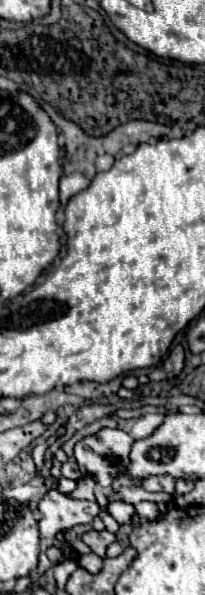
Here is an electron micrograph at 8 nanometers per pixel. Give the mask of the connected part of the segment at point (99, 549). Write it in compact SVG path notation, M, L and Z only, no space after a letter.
M91 530L91 532L85 532L81 540L83 540L97 556L105 558L105 550L107 550L107 546L109 546L111 542L115 542L115 534L107 532L107 530L101 530L101 532Z

